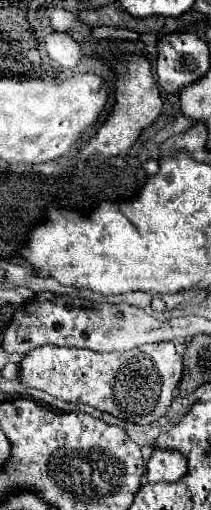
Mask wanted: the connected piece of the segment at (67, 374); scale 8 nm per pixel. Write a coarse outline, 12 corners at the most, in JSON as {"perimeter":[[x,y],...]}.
{"perimeter":[[173,342],[129,352],[41,346],[19,380],[133,424],[171,406]]}

